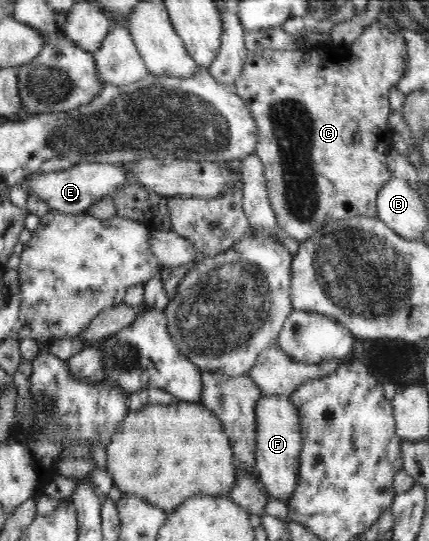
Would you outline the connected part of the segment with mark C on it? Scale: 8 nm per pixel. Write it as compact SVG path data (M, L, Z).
M378 20L373 21L365 27L360 37L353 41L346 55L341 58L332 59L331 63L320 63L320 57L314 51L304 50L258 50L247 52L246 63L243 64L242 73L234 81L234 91L246 106L250 106L250 115L254 122L258 124L259 143L256 147L256 155L260 158L264 166L264 180L268 192L270 206L276 215L278 225L286 235L296 239L301 244L310 239L311 236L331 220L346 219L357 216L369 216L377 218L377 198L378 191L393 178L387 165L388 155L391 153L391 141L393 130L388 125L388 115L390 115L390 101L388 95L392 87L397 87L399 79L406 73L404 67L408 62L407 48L405 39L397 31L386 28Z

